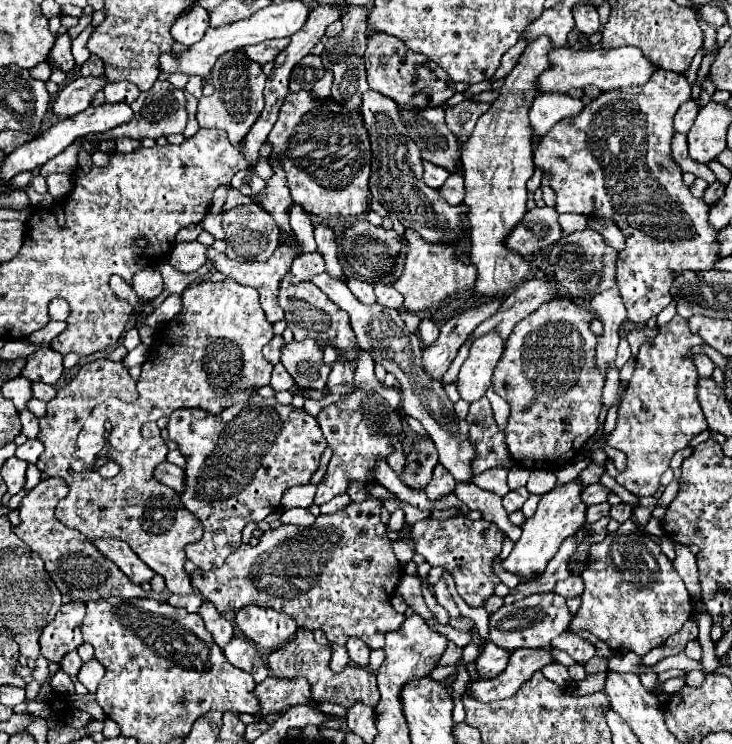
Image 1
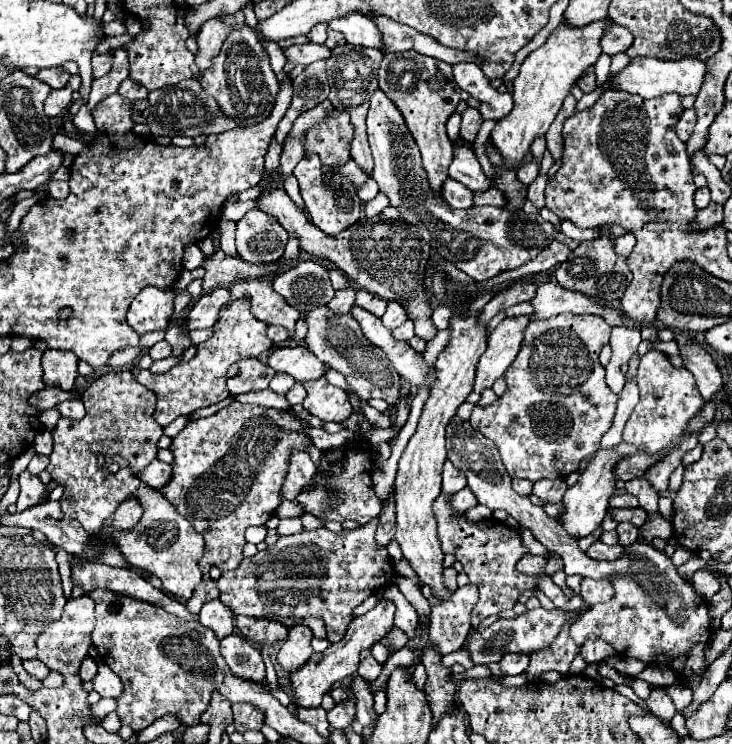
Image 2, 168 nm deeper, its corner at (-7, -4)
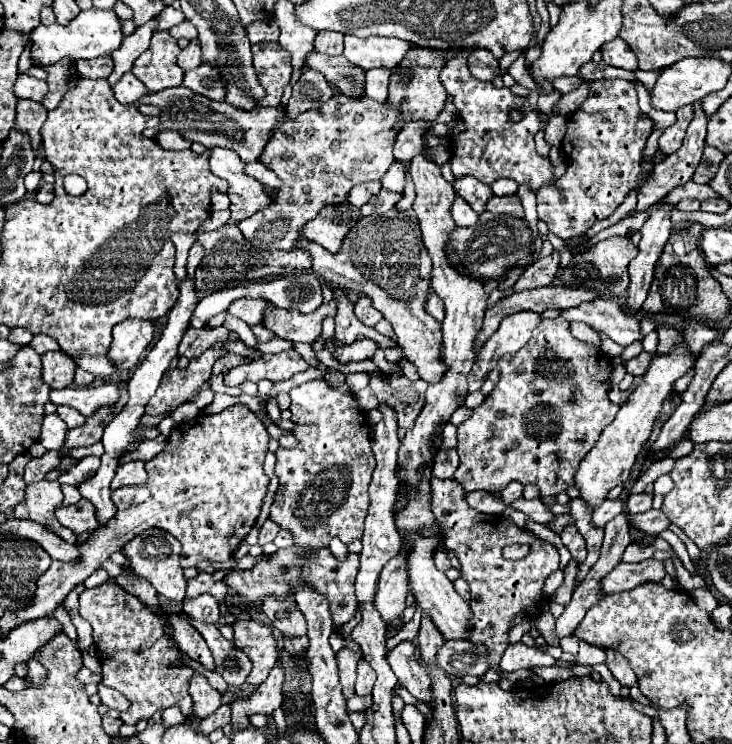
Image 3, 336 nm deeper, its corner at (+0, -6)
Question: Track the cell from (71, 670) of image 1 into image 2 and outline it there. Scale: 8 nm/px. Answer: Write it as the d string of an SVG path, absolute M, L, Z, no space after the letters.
M87 656L87 658L83 660L83 664L81 664L79 674L81 674L81 680L83 680L83 682L91 682L91 680L95 678L95 674L97 674L97 664L95 664L95 660Z

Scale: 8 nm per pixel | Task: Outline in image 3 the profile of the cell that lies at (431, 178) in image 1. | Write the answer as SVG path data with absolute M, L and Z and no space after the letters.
M456 196L454 204L452 204L452 216L458 226L474 226L478 222L478 214L460 196Z

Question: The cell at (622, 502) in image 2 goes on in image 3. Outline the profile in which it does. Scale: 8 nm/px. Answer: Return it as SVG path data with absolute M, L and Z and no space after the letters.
M632 494L626 498L626 508L630 514L636 514L636 512L646 512L652 508L652 494Z

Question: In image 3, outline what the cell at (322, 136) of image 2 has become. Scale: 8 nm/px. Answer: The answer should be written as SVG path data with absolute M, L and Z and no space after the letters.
M340 94L316 110L300 112L274 132L260 158L260 162L286 180L286 196L278 194L270 208L242 220L238 228L250 244L274 250L294 248L302 226L312 220L322 206L344 202L352 186L380 180L386 174L394 162L392 146L400 130L398 110L388 102L378 104L366 96L350 100Z

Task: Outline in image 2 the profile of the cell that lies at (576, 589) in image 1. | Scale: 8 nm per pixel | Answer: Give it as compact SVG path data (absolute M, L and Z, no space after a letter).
M583 578L581 582L581 598L589 604L597 604L597 602L607 602L613 598L613 582L609 578L601 578L601 580L589 580Z

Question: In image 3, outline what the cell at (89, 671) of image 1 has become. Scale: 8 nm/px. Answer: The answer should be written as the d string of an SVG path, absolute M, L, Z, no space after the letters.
M98 682L96 686L98 686L98 696L100 696L102 704L106 704L108 708L114 708L114 710L122 712L122 710L126 710L130 706L130 702L126 700L126 696L122 696L118 690L106 688L106 684L102 684L102 682Z

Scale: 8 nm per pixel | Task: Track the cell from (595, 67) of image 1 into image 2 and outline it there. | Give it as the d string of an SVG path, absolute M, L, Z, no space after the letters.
M635 58L631 64L615 76L619 90L629 90L643 98L657 98L663 94L679 94L679 96L697 96L707 76L707 62L697 58L681 58L675 62L653 60L653 58Z

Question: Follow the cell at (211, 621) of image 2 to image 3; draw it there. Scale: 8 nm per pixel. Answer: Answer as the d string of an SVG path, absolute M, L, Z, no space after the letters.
M202 594L194 600L184 600L184 612L192 620L202 620L202 622L208 622L208 624L218 624L220 618L222 618L220 604L210 594Z

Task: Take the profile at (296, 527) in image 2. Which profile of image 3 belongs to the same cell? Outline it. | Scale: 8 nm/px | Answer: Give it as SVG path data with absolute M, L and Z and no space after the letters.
M266 520L264 522L264 526L260 528L260 538L258 538L258 542L260 544L266 544L266 542L274 542L274 538L276 538L276 534L280 532L280 528L274 524L274 520Z

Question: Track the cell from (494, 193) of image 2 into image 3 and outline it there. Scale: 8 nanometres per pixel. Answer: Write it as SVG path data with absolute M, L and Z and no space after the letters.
M492 196L492 198L486 202L486 210L494 212L494 214L512 212L512 216L524 218L524 210L522 210L522 204L520 204L518 196Z

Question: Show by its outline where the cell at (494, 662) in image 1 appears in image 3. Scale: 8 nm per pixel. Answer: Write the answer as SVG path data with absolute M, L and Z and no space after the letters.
M516 642L506 648L506 652L500 660L500 668L504 672L516 672L520 668L532 668L532 666L556 666L556 661L550 654L544 654L534 646Z

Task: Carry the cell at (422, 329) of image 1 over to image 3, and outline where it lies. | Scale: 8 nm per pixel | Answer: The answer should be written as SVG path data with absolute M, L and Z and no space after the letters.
M434 292L430 294L428 304L426 304L426 310L428 310L428 314L434 316L438 322L444 320L444 304L442 304L442 300L438 298L438 294L434 294Z

